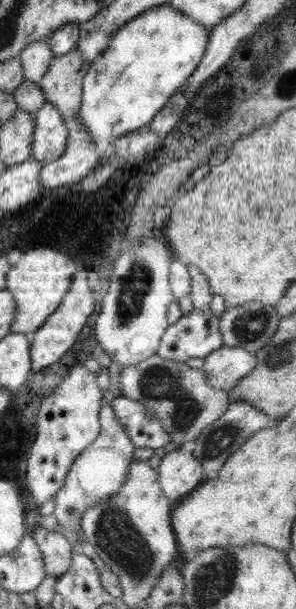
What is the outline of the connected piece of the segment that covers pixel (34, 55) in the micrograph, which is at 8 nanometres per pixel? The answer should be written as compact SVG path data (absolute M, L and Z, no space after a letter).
M48 39L28 45L19 53L19 56L24 66L24 79L36 83L42 79L52 59L55 58L54 52L52 52L52 48L48 44Z

